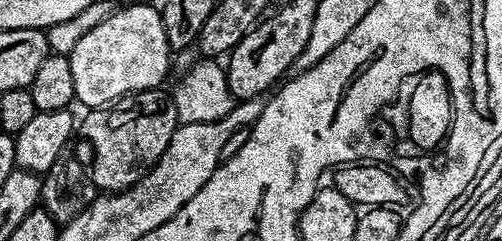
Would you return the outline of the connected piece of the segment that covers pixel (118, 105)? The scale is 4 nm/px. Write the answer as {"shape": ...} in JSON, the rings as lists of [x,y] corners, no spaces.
{"shape":[[[161,87],[131,93],[84,115],[79,121],[79,133],[93,148],[91,176],[98,190],[105,193],[122,193],[144,177],[167,151],[179,124],[172,96]]]}

